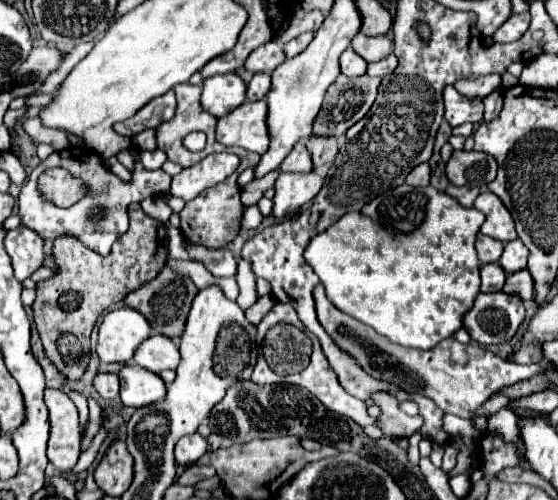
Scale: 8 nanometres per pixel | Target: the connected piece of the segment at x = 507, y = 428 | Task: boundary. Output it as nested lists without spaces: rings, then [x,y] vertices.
[[[500,409],[492,417],[488,417],[488,431],[500,431],[506,441],[520,441],[518,439],[518,415],[510,409]]]

